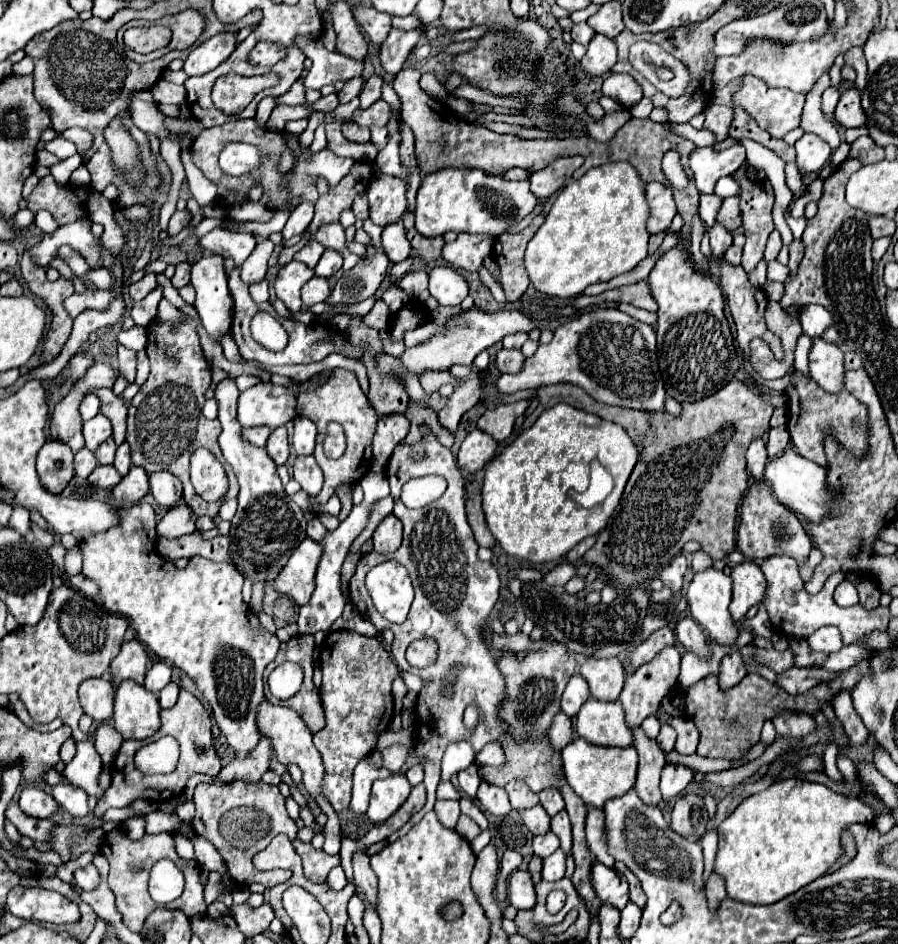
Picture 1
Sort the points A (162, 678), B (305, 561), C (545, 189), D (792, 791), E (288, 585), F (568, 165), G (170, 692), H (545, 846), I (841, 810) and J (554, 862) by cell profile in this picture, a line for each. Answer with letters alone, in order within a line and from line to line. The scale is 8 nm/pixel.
A
B E
C F
D I
G
H
J

